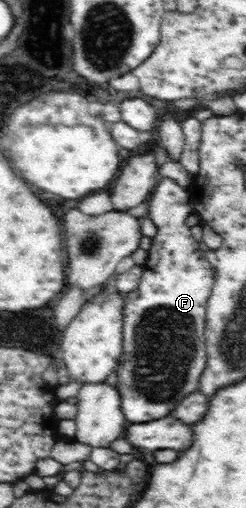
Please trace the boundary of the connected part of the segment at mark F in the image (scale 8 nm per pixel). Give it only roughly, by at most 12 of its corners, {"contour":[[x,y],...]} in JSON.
{"contour":[[162,177],[115,371],[129,423],[175,414],[207,368],[205,248]]}

